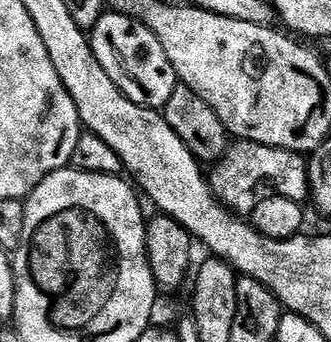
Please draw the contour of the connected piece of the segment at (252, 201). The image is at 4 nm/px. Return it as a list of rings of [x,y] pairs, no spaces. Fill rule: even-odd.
[[[239,140],[211,171],[211,191],[224,206],[240,216],[250,216],[261,200],[273,196],[285,196],[300,204],[309,198],[311,185],[307,179],[307,158],[289,150]]]

